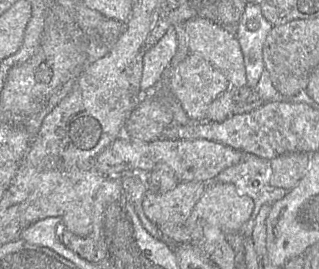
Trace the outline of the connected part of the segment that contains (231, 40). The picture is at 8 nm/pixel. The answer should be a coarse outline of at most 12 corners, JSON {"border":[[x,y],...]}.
{"border":[[200,16],[184,22],[190,53],[247,85],[233,31]]}

